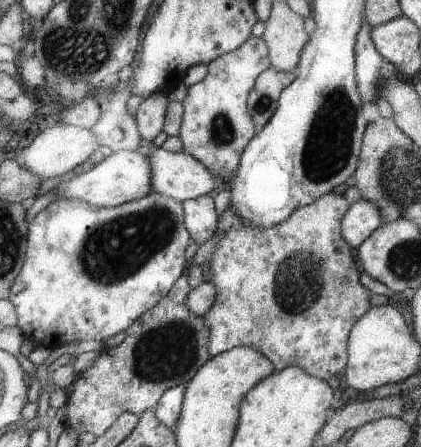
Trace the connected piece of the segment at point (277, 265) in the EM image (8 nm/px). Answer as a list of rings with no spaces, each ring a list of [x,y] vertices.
[[[331,191],[307,207],[299,205],[299,209],[281,225],[257,229],[255,225],[237,219],[225,233],[219,233],[217,247],[209,259],[211,281],[217,287],[217,297],[211,309],[203,315],[211,333],[211,357],[235,347],[251,347],[273,363],[275,373],[287,367],[301,367],[305,373],[311,373],[311,377],[327,383],[345,371],[351,329],[369,311],[369,297],[373,295],[359,283],[349,243],[343,239],[343,217],[349,207],[351,205],[343,195]]]

